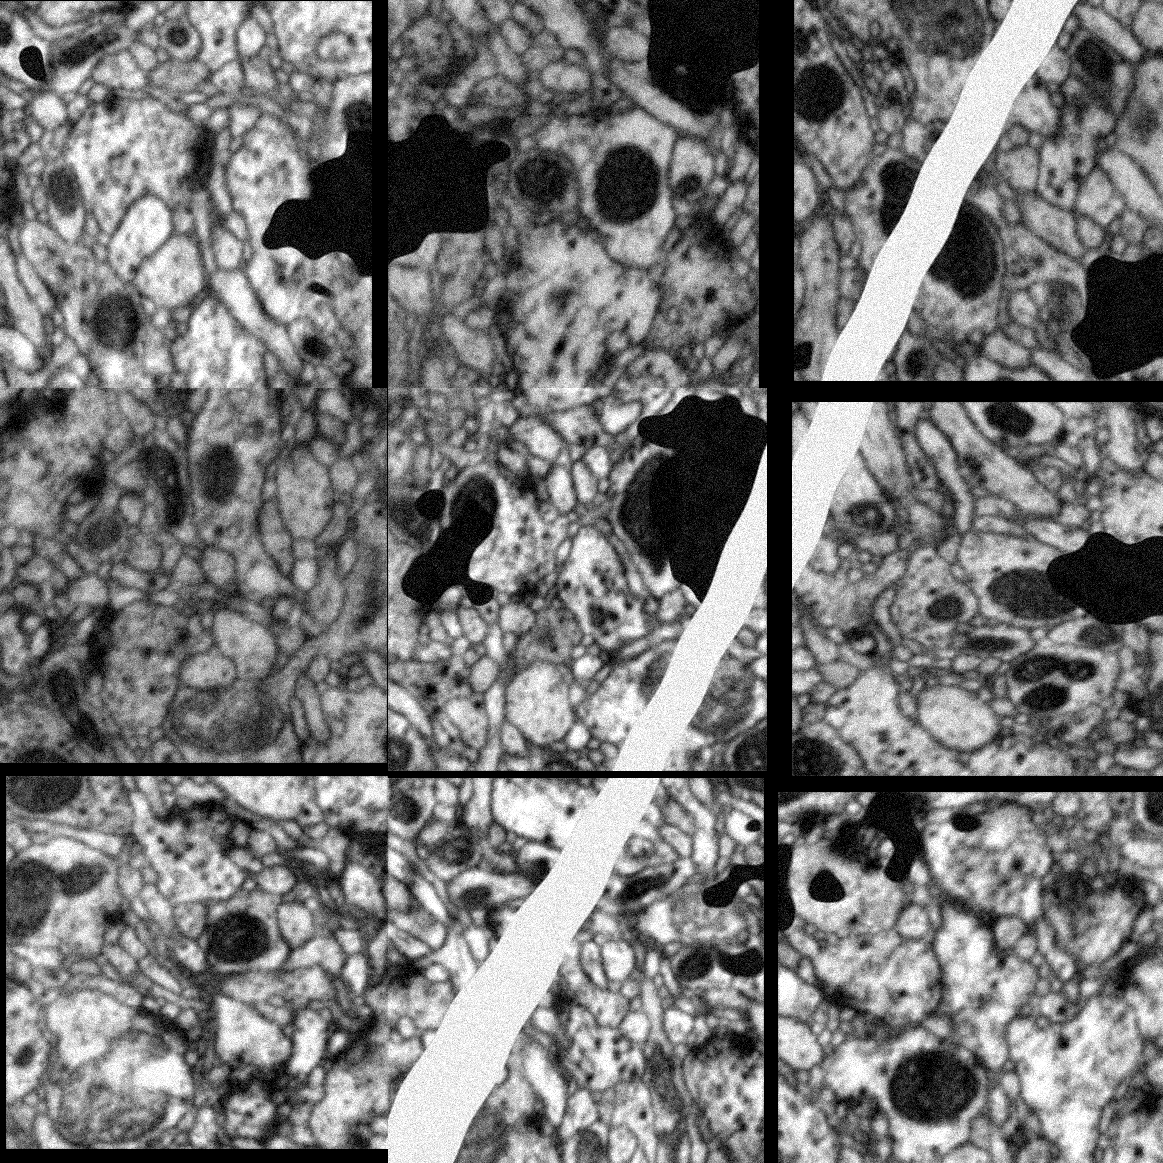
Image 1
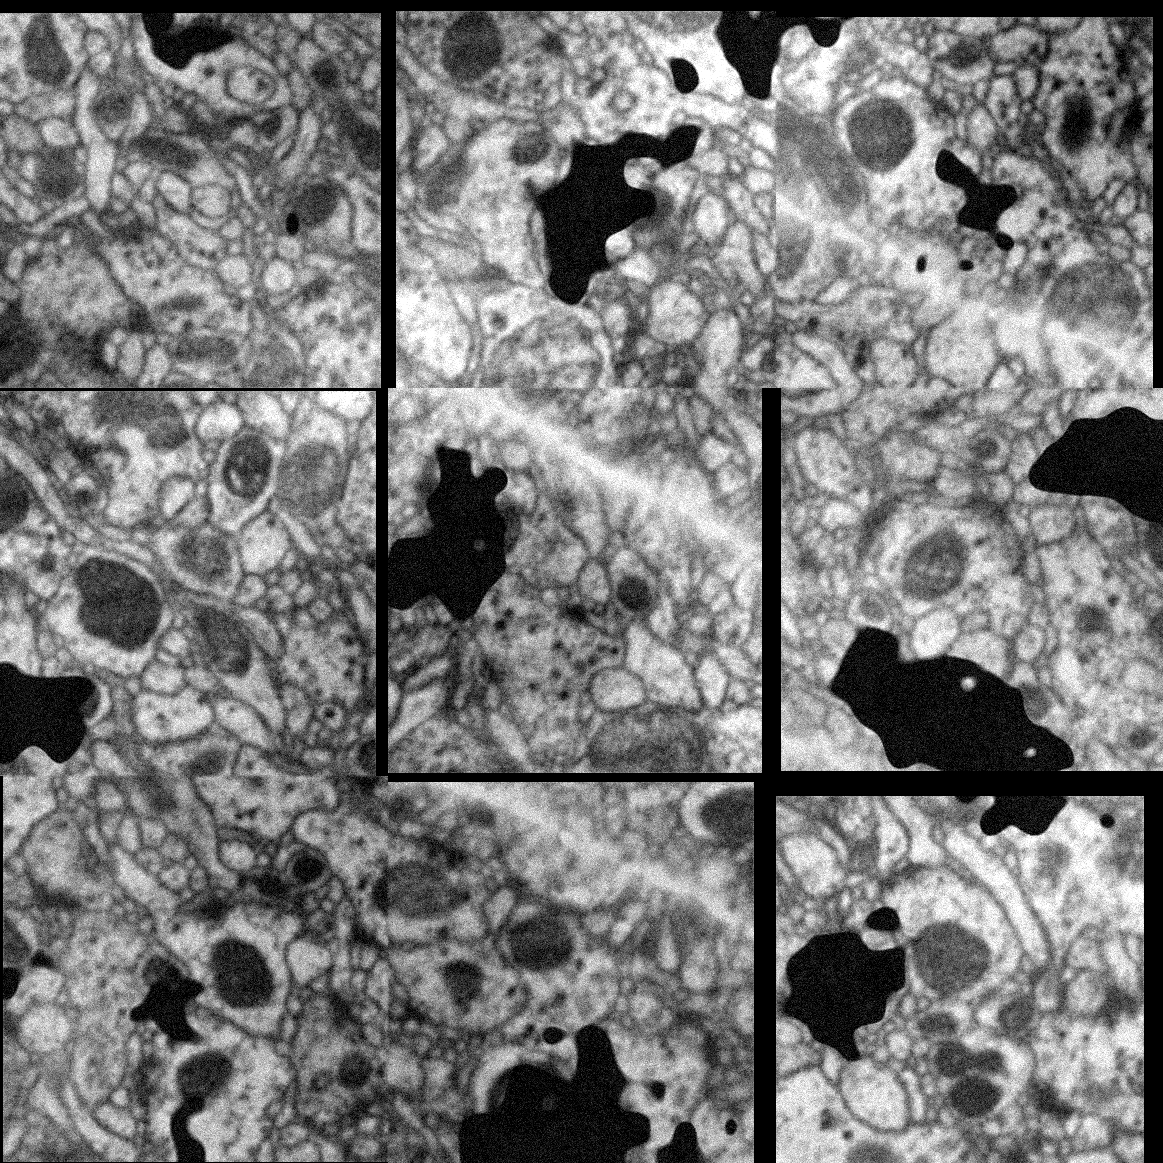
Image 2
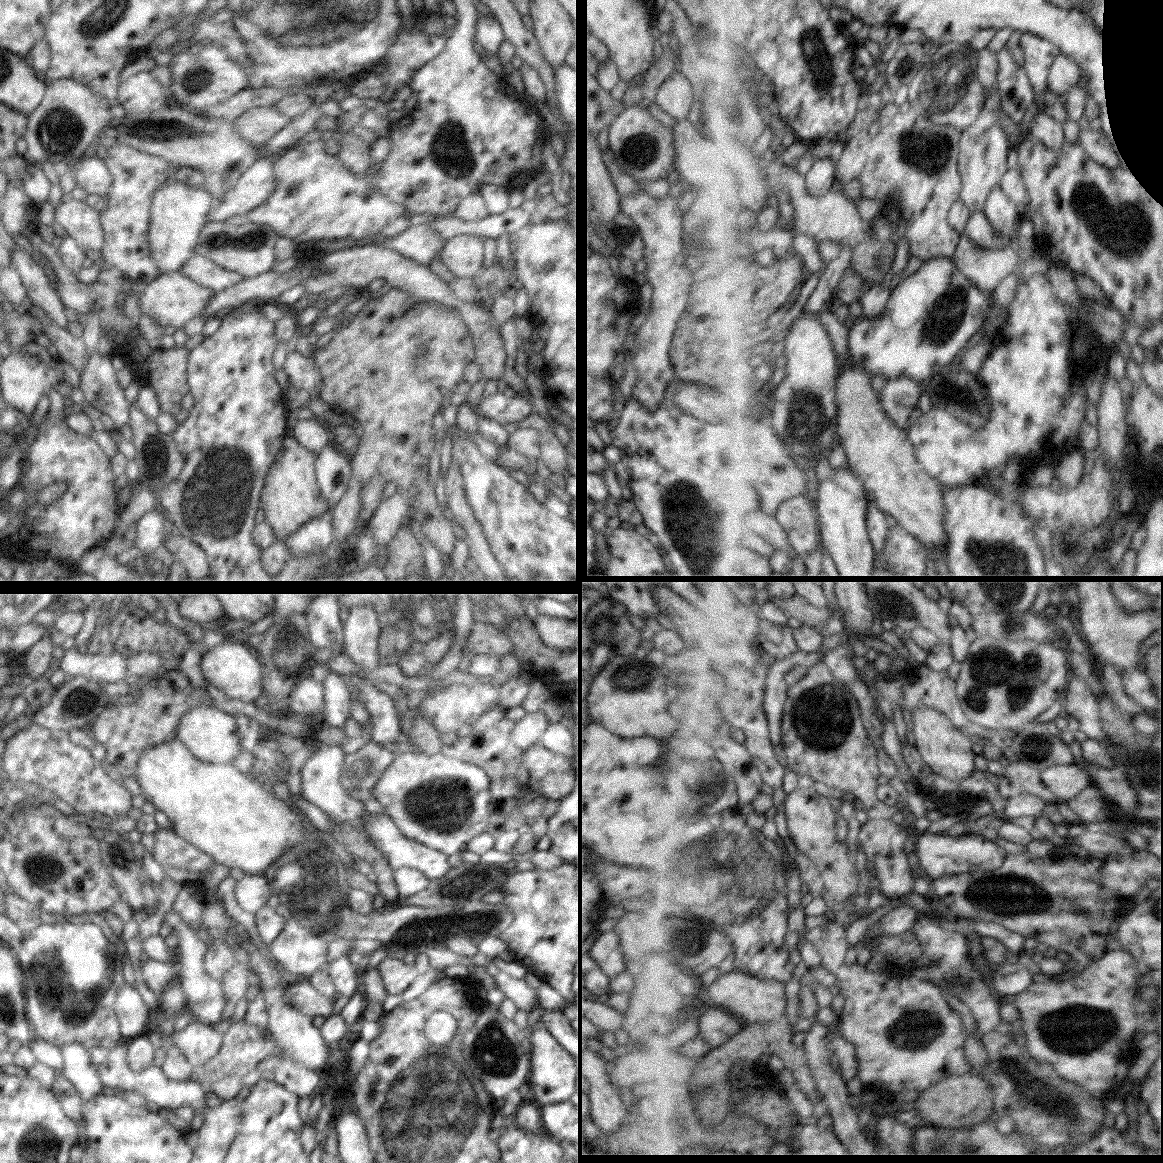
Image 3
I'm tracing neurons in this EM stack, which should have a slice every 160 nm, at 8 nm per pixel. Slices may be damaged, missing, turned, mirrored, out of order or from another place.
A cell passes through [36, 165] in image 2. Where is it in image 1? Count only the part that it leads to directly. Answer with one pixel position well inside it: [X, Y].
[418, 922]

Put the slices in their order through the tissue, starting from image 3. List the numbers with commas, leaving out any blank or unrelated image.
3, 1, 2

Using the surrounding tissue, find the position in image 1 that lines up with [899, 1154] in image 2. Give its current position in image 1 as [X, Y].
[968, 752]

